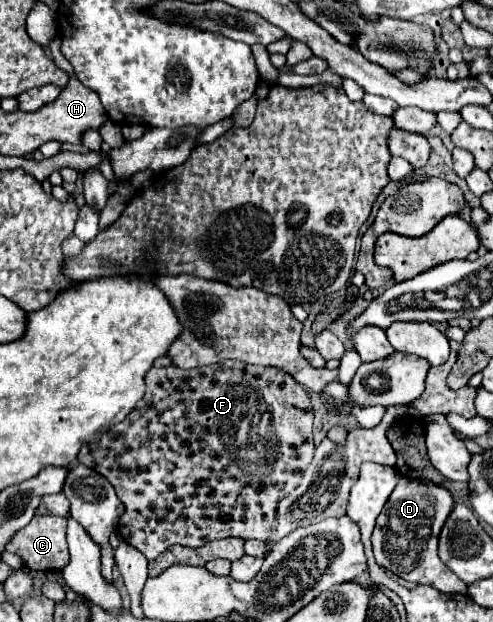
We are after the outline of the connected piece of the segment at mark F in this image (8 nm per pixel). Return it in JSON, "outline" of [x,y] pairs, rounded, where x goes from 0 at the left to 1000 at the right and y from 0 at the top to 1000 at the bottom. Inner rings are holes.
{"outline":[[[460,579],[444,582],[432,588],[412,588],[412,592],[391,592],[391,595],[367,595],[359,588],[343,592],[306,592],[298,598],[298,633],[290,637],[290,646],[266,659],[266,666],[241,678],[237,685],[225,685],[217,698],[201,711],[189,711],[185,717],[168,717],[160,727],[160,743],[172,749],[185,749],[189,756],[201,756],[229,781],[233,791],[241,794],[241,804],[254,810],[254,826],[237,846],[237,855],[245,868],[258,875],[274,878],[282,887],[290,887],[302,900],[314,900],[327,894],[339,881],[363,875],[363,878],[383,878],[383,881],[404,881],[428,868],[448,868],[448,865],[517,865],[542,871],[542,859],[550,855],[550,846],[558,842],[558,814],[566,801],[574,801],[582,791],[598,788],[606,781],[615,756],[631,746],[635,736],[635,650],[615,621],[590,608],[570,592],[554,588],[501,588],[485,579]]]}

